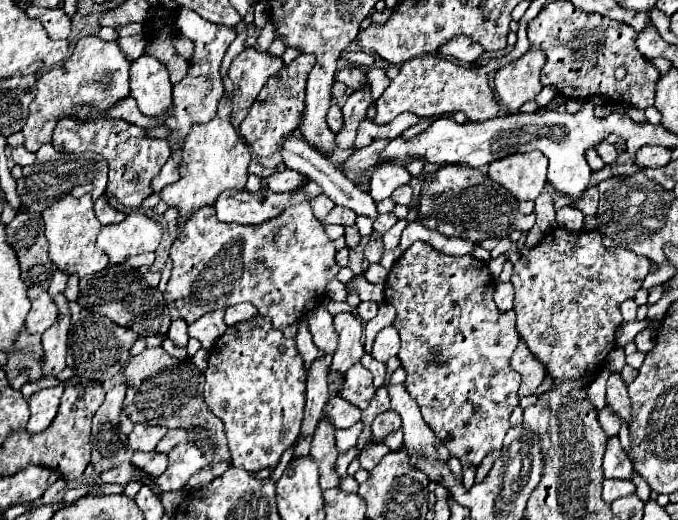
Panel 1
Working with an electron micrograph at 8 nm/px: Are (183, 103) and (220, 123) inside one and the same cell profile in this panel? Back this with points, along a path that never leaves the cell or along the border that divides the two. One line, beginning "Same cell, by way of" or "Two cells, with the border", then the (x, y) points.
Two cells, with the border (180, 164), (182, 147), (188, 133), (190, 133), (194, 125), (208, 123), (218, 112), (218, 105), (222, 97), (225, 96)

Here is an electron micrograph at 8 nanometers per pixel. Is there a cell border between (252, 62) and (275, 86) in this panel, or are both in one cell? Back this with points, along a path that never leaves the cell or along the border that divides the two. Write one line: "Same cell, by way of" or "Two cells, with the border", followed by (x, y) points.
Two cells, with the border (237, 130), (246, 118), (246, 115), (248, 115), (252, 103), (256, 100), (266, 81), (273, 77), (285, 64)

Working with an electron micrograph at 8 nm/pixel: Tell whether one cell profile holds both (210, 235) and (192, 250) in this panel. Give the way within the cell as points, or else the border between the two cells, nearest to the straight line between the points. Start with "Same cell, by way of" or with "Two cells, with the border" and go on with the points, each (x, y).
Same cell, by way of (201, 243)

